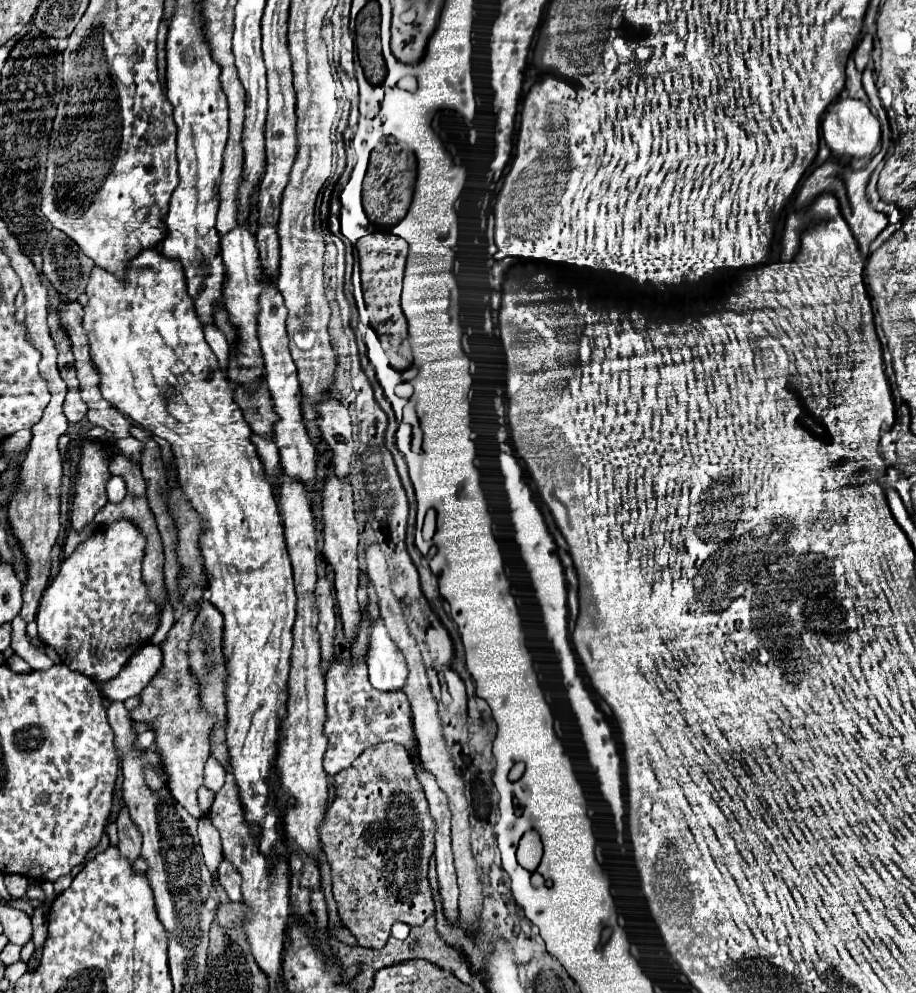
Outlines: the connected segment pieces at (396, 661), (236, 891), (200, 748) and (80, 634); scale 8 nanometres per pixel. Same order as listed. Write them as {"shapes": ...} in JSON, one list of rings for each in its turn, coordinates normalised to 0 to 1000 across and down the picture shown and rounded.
{"shapes":[[[[417,622],[406,628],[404,655],[402,655],[404,689],[415,697],[439,695],[443,691],[445,673],[439,657],[426,645]]],[[[242,864],[242,868],[238,870],[236,880],[238,880],[238,888],[240,888],[240,892],[247,896],[251,908],[262,908],[262,906],[264,906],[264,902],[262,902],[264,884],[262,884],[260,876],[258,876],[247,864]]],[[[203,614],[183,636],[181,645],[175,649],[177,673],[164,685],[164,689],[153,699],[153,711],[142,717],[144,727],[159,727],[170,739],[170,755],[179,763],[181,775],[186,775],[183,796],[188,804],[205,816],[212,824],[218,824],[218,812],[214,806],[214,796],[221,792],[221,775],[229,761],[229,739],[238,727],[234,719],[221,717],[218,707],[218,687],[207,675],[205,667],[205,647],[210,642],[210,626],[214,614]]],[[[131,522],[83,550],[83,554],[68,566],[63,580],[48,594],[44,604],[39,618],[44,645],[66,661],[68,669],[100,683],[107,691],[127,683],[144,659],[159,651],[175,630],[172,608],[164,604],[159,586],[155,584],[157,552],[159,542],[153,532],[140,522]]]]}

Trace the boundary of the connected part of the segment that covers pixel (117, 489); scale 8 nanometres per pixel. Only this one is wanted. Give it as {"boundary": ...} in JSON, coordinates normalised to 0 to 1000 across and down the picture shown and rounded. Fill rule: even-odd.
{"boundary":[[[122,479],[118,485],[118,502],[120,506],[133,506],[138,499],[138,485],[131,479]]]}

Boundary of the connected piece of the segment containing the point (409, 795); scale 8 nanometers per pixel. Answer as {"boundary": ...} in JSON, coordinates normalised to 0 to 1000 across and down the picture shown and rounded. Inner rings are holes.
{"boundary":[[[419,747],[397,755],[386,771],[365,781],[365,792],[367,804],[349,832],[349,848],[362,872],[365,906],[373,931],[391,947],[391,953],[415,957],[424,949],[428,928],[439,926],[448,933],[459,933],[474,920],[472,894],[465,884],[467,868],[474,860],[474,826],[461,790],[452,779],[448,759],[437,749]]]}

